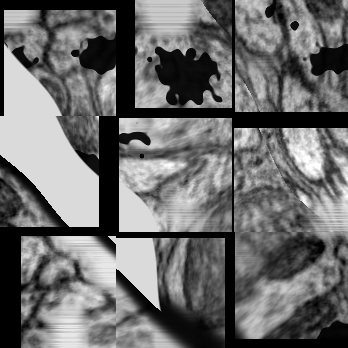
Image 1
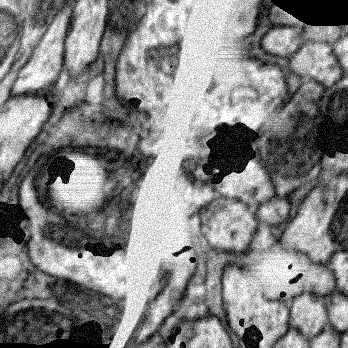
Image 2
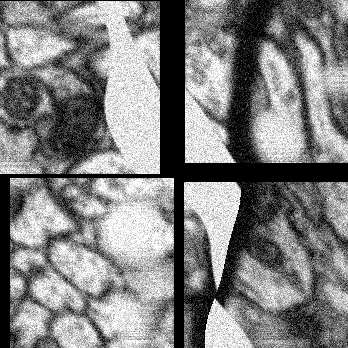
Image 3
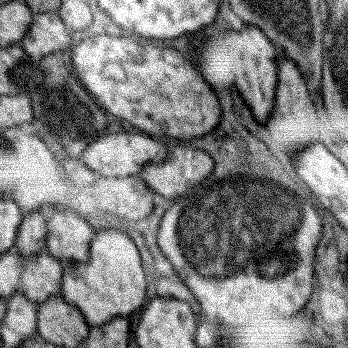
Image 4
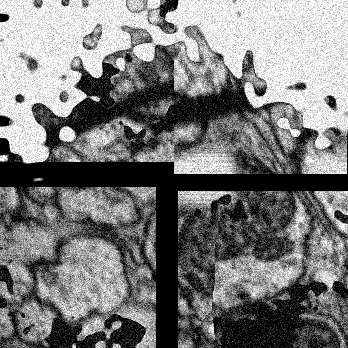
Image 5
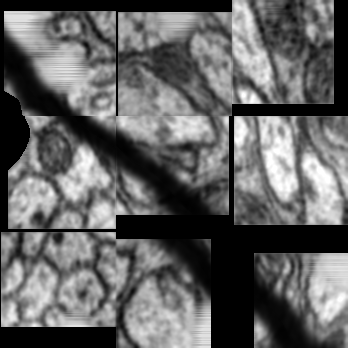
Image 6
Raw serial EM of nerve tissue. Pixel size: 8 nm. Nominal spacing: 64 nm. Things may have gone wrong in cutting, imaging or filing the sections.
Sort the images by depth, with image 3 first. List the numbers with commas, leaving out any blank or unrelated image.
3, 6, 1, 2, 4, 5

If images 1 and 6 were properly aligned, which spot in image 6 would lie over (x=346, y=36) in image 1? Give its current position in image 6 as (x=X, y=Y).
(x=304, y=69)

